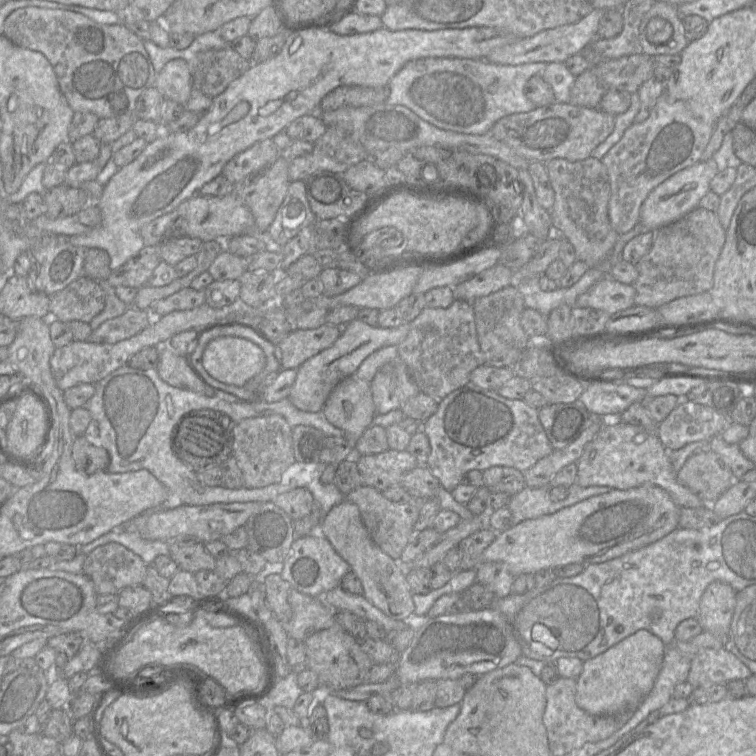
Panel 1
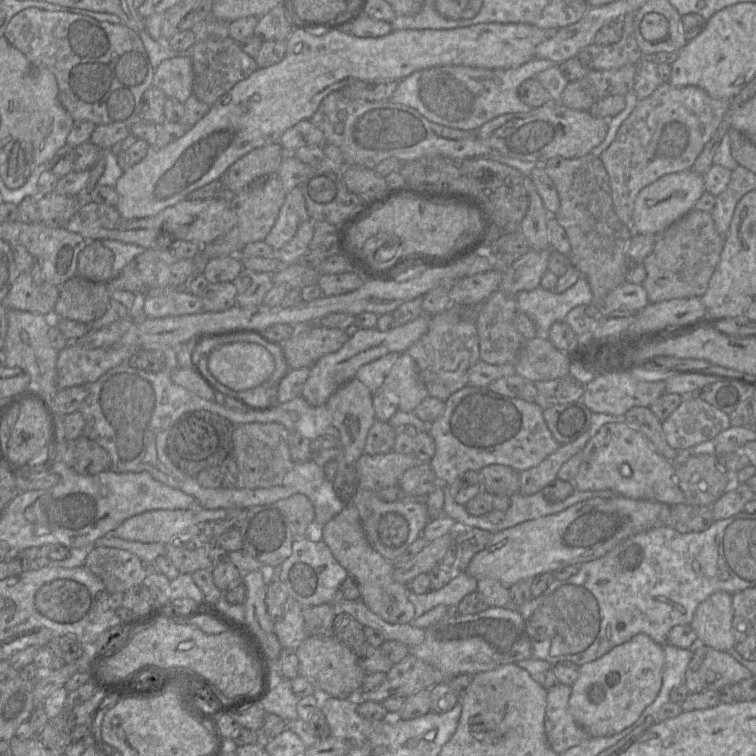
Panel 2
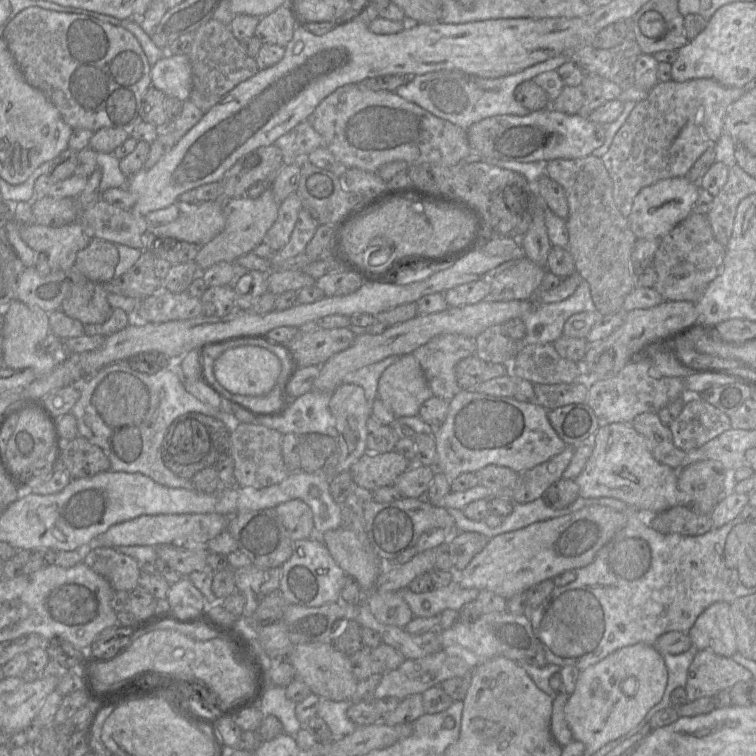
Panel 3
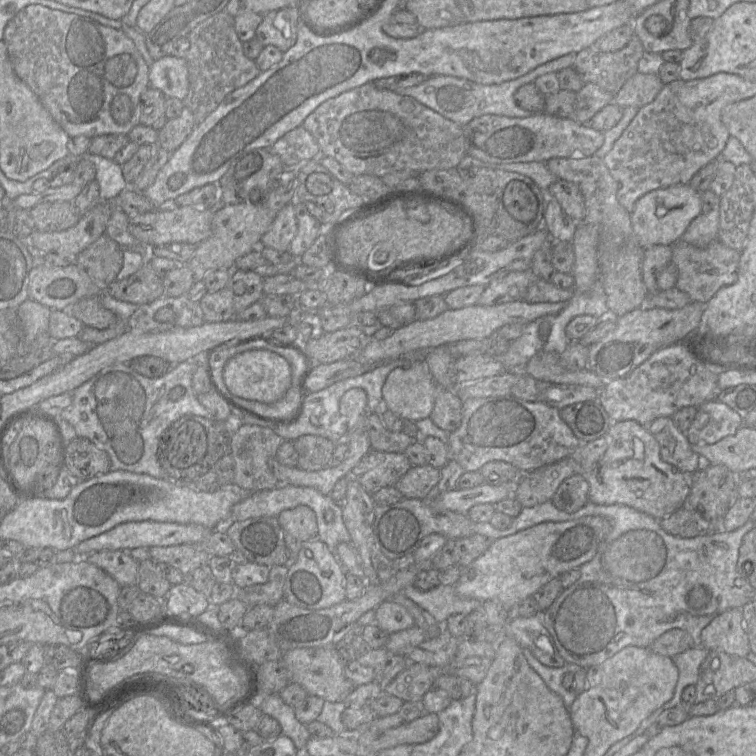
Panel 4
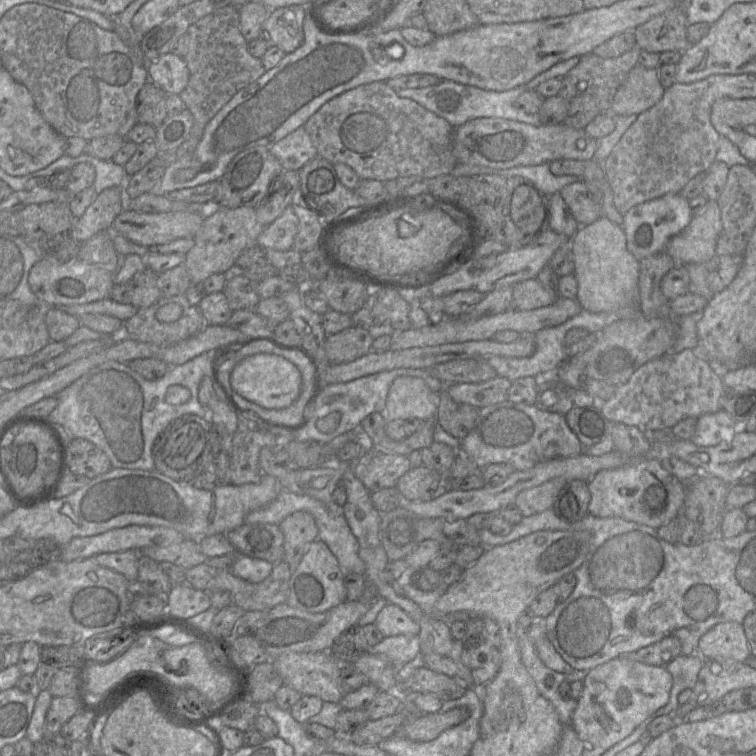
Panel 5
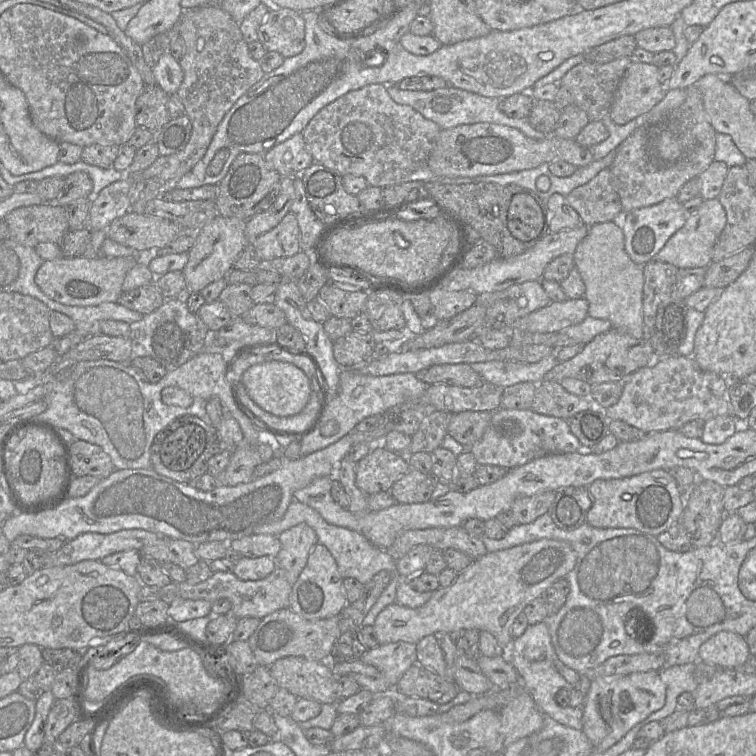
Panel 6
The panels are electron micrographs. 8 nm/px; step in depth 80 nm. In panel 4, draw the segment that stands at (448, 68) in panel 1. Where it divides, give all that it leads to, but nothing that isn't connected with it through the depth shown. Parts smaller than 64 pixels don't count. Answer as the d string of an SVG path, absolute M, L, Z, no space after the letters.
M567 54L542 64L527 74L500 84L479 84L454 76L437 75L427 77L419 85L396 90L403 96L409 96L422 105L434 110L443 117L457 123L462 128L474 118L483 115L502 115L507 117L525 118L534 113L521 108L515 101L514 95L519 87L533 83L535 79L546 73L558 73L567 67L574 67L576 54Z

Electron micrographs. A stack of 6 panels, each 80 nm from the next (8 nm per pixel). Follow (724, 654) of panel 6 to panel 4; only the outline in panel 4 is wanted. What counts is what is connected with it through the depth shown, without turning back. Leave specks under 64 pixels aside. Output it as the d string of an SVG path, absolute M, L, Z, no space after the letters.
M733 608L713 619L701 633L701 645L708 651L747 658L751 649L741 610Z

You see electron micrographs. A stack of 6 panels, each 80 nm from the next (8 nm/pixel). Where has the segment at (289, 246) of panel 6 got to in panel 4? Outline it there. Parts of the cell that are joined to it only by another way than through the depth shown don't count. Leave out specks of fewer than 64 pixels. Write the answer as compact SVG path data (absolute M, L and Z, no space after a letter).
M290 202L275 214L272 224L261 238L261 246L288 251L297 229L295 207Z

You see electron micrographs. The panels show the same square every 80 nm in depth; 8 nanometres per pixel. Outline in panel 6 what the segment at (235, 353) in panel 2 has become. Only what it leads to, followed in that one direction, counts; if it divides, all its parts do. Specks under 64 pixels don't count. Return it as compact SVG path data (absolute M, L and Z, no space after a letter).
M268 361L249 367L241 378L254 404L261 409L281 417L299 413L310 397L310 383L305 373L293 364Z

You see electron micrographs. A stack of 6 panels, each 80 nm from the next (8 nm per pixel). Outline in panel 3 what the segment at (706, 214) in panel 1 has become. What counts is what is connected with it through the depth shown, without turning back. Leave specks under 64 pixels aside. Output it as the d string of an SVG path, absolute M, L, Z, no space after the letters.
M692 212L684 221L659 239L652 267L657 274L654 289L665 301L691 301L696 303L709 283L718 275L725 246L714 236L708 217Z

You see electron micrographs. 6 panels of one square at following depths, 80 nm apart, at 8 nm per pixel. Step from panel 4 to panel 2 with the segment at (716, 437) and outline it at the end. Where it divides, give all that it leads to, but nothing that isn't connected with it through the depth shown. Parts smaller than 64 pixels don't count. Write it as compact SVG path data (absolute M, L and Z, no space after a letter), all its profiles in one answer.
M682 397L679 407L664 421L668 444L681 451L714 439L731 426L729 416L701 399Z

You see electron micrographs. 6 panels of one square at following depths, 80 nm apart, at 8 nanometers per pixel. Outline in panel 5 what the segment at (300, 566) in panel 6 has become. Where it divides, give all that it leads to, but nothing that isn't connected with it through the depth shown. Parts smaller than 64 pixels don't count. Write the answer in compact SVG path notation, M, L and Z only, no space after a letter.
M305 511L288 515L279 527L284 536L284 561L292 573L298 567L307 547L318 538L318 528L313 516Z

